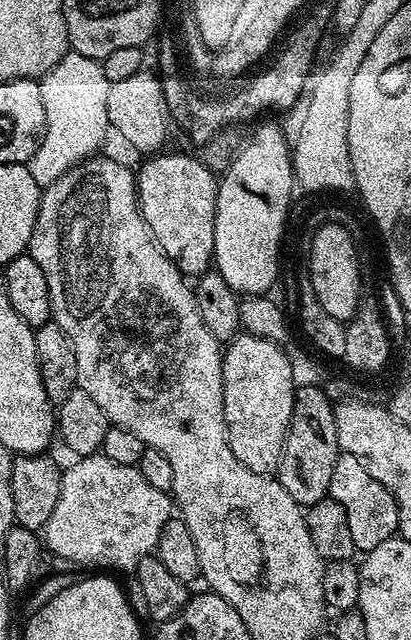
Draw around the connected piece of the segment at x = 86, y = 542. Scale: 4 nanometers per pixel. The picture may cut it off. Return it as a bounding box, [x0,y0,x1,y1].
[45,454,173,570]

